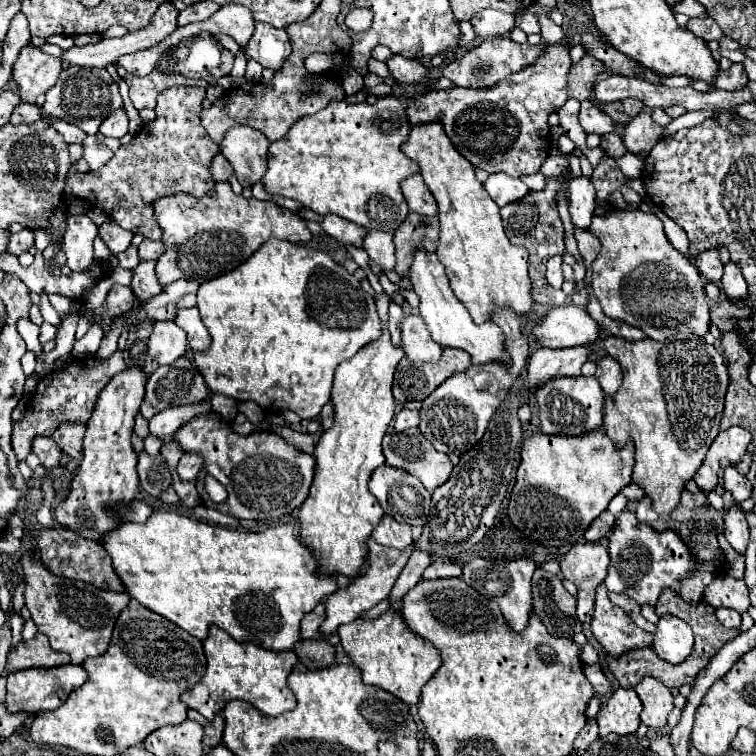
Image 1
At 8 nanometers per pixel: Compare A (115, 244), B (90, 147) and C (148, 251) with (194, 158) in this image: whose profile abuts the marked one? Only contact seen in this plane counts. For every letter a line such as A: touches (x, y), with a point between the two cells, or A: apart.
A: touches (120, 225)
B: touches (104, 165)
C: touches (154, 239)

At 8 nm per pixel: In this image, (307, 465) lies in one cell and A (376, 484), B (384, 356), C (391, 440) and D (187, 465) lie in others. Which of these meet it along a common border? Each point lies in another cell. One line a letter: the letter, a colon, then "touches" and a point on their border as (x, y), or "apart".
A: apart
B: touches (310, 483)
C: apart
D: touches (203, 461)

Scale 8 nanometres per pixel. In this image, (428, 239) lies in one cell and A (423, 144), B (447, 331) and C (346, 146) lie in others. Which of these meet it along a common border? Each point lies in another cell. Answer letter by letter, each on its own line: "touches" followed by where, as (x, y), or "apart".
A: touches (438, 233)
B: touches (417, 254)
C: touches (401, 222)

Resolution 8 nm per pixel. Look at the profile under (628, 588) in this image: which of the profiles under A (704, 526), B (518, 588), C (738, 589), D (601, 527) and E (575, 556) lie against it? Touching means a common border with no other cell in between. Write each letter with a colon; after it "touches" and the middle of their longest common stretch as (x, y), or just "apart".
A: touches (680, 536)
B: apart
C: touches (709, 584)
D: touches (611, 528)
E: touches (609, 563)

